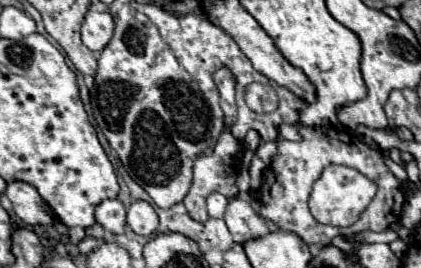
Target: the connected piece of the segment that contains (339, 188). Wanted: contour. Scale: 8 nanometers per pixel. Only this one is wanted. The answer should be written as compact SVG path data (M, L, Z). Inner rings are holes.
M330 165L322 171L320 179L314 183L308 205L316 221L324 225L334 225L334 227L338 225L348 227L358 221L358 215L370 205L374 195L376 195L376 185L370 179L366 179L360 171L344 165Z

